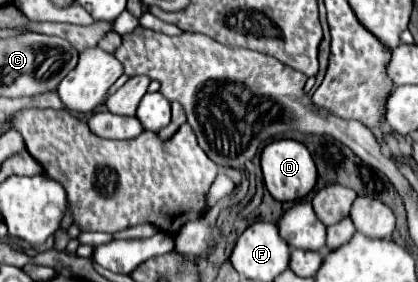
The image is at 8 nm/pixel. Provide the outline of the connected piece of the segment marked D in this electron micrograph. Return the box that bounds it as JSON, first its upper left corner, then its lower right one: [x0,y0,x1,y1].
[261,139,317,201]

